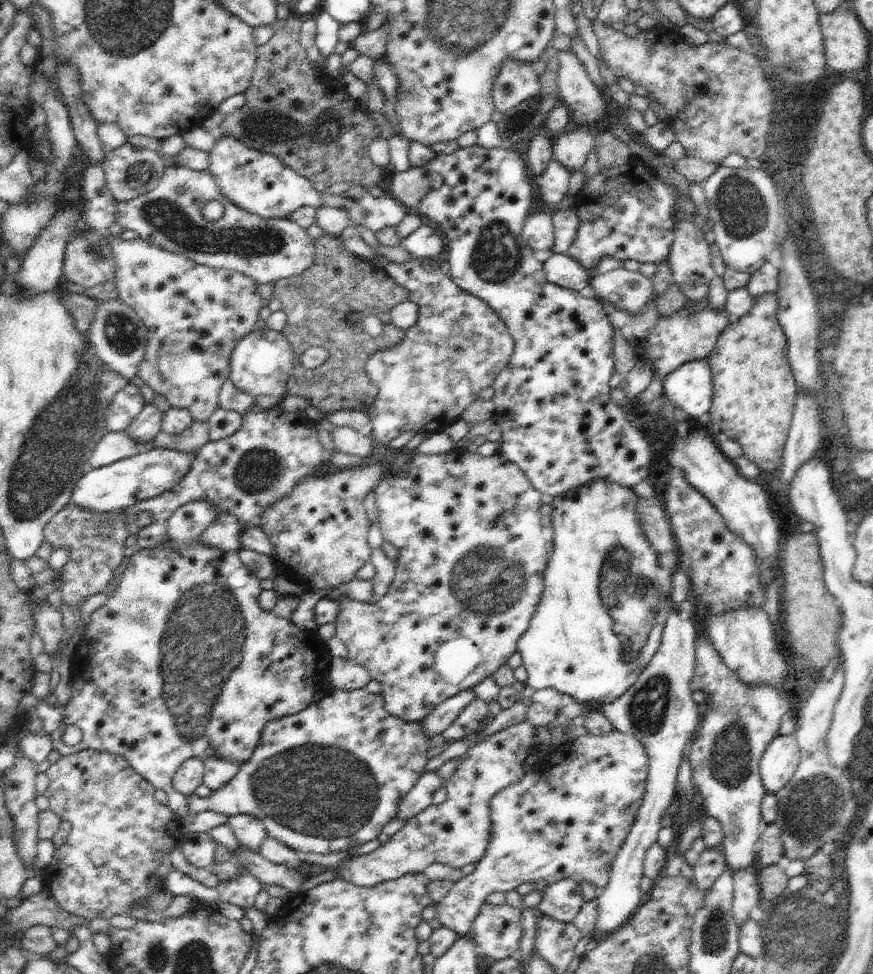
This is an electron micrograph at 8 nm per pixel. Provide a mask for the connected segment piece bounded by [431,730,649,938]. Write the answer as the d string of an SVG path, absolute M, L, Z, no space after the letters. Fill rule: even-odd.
M611 730L605 736L585 734L573 742L563 742L561 746L557 746L547 758L539 762L537 768L527 772L519 780L519 784L511 784L491 798L489 848L483 860L477 862L473 874L455 882L443 900L431 904L435 906L435 918L441 922L441 926L457 932L457 936L475 938L471 924L489 894L495 892L505 894L521 884L533 884L543 880L551 886L565 878L575 878L577 884L585 880L593 884L597 890L603 890L613 860L621 844L625 842L635 822L637 810L643 802L647 774L649 774L649 756L645 746L635 736L623 734L619 730Z

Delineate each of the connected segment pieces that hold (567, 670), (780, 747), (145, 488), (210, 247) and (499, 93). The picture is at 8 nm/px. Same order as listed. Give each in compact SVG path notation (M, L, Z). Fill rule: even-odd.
M599 480L597 484L587 484L579 492L559 496L551 502L551 508L553 508L551 530L549 530L551 532L551 538L549 538L551 540L551 546L549 546L551 554L549 554L549 564L547 564L545 574L543 574L543 594L541 594L541 600L537 604L531 620L529 620L527 630L517 640L517 652L523 660L525 670L527 670L525 686L533 688L535 692L543 690L543 688L553 688L553 690L561 692L563 696L571 696L575 702L587 702L591 706L601 708L601 706L613 704L617 698L621 698L625 694L625 690L635 684L635 680L639 678L643 668L653 658L653 654L661 642L661 632L663 632L665 620L669 616L669 608L675 604L671 602L671 598L663 596L659 582L655 582L655 572L657 572L655 548L647 542L647 538L641 530L641 522L639 522L637 512L635 512L635 502L637 502L637 496L629 488L623 488L619 484L611 484L609 480Z
M793 734L789 736L775 736L769 742L769 748L765 748L761 762L759 762L759 774L765 786L767 794L777 794L785 784L791 780L791 776L797 772L801 762L801 748Z
M153 448L151 452L119 460L99 470L91 470L87 476L83 476L77 482L71 504L95 514L111 514L111 512L123 512L147 500L155 500L157 496L161 496L163 492L169 492L183 480L183 476L189 472L193 464L193 458L195 454Z
M167 166L155 190L137 200L121 202L117 208L119 224L125 230L135 230L143 240L191 258L201 266L215 270L239 272L259 284L275 284L291 276L299 276L315 264L317 248L313 238L293 220L265 220L255 214L243 212L239 206L231 204L221 190L211 172L195 172L183 166ZM217 200L225 212L219 220L207 222L201 210L207 202Z
M505 62L491 90L495 112L505 114L511 108L533 98L539 90L541 90L539 76L535 76L531 64Z

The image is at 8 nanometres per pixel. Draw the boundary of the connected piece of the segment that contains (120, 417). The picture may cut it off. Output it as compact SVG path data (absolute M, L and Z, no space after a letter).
M129 384L127 388L123 388L113 398L113 404L107 412L109 432L125 432L135 422L135 418L145 410L145 406L147 402L137 386Z

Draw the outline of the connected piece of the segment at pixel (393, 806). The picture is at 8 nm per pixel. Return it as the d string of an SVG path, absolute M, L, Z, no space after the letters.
M329 690L321 694L319 702L311 702L305 710L281 720L269 722L259 738L247 764L241 764L239 772L209 798L187 798L187 814L199 814L213 810L225 816L247 814L259 818L267 830L267 838L273 838L295 852L333 854L357 850L373 842L385 824L397 816L397 808L405 794L423 774L423 764L429 760L425 754L431 748L431 740L425 738L419 722L407 724L389 716L383 708L379 694L367 694L363 690L341 692Z

